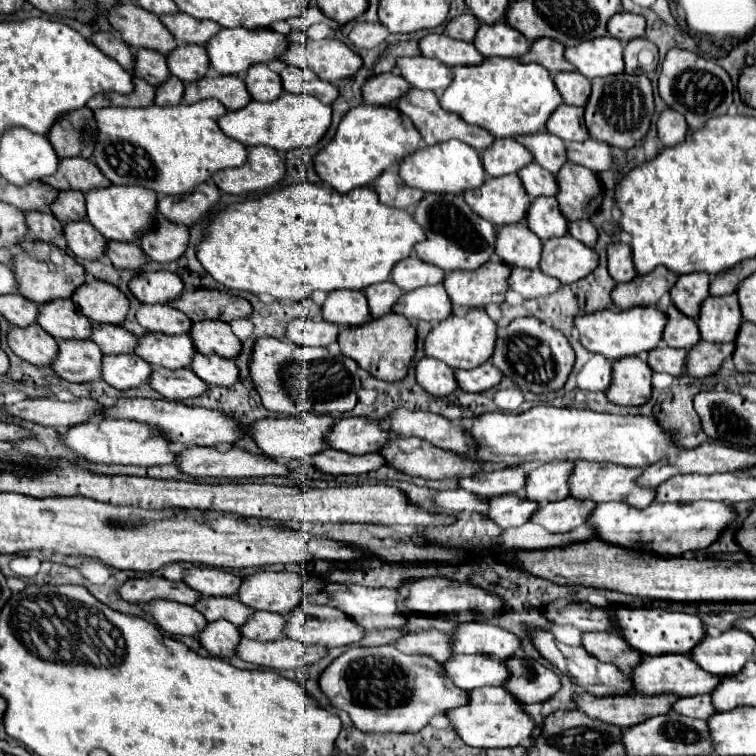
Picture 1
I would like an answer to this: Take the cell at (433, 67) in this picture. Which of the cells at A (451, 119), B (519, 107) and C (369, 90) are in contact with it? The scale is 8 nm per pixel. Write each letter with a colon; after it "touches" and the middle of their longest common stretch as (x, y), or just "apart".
A: touches (426, 89)
B: touches (449, 82)
C: touches (403, 78)

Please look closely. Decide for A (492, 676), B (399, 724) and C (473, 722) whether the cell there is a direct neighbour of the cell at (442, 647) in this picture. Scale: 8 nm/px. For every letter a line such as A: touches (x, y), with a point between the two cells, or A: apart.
A: touches (446, 659)
B: touches (416, 654)
C: apart

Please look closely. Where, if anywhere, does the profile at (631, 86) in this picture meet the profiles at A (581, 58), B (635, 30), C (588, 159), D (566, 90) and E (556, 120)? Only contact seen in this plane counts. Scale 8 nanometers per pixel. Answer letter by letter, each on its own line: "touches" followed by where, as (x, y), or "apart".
A: touches (607, 75)
B: apart
C: touches (600, 141)
D: touches (588, 93)
E: touches (584, 122)

